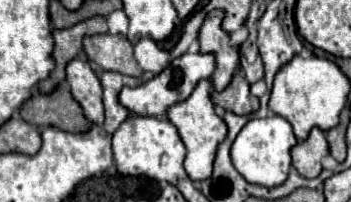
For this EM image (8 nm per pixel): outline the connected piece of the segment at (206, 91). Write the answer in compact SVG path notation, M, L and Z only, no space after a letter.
M200 80L198 86L194 88L194 92L186 100L170 106L166 112L168 120L176 126L178 136L182 138L182 142L188 150L186 160L184 160L184 168L192 180L206 180L212 176L212 164L214 164L216 148L226 138L226 124L214 112L214 104L210 100L210 90L212 90L210 80Z

